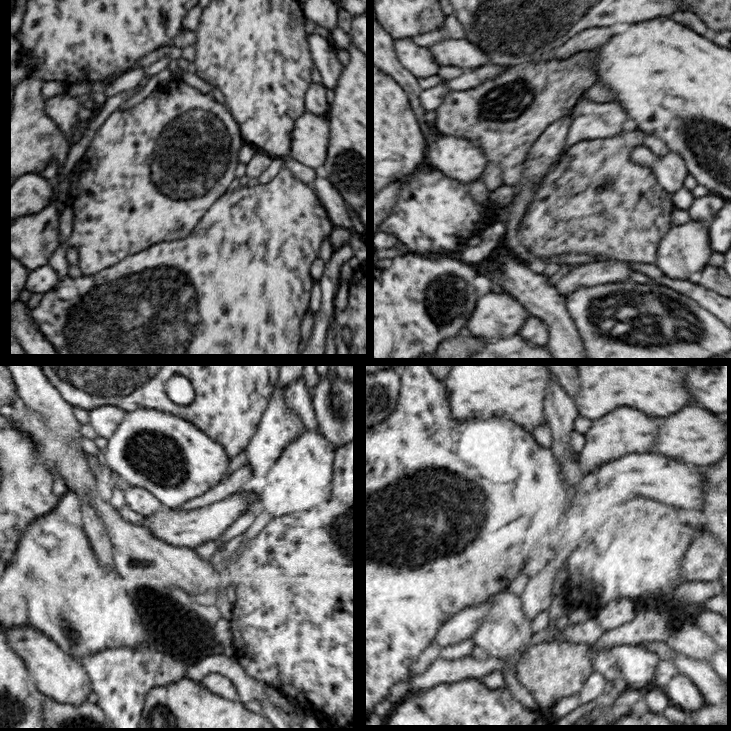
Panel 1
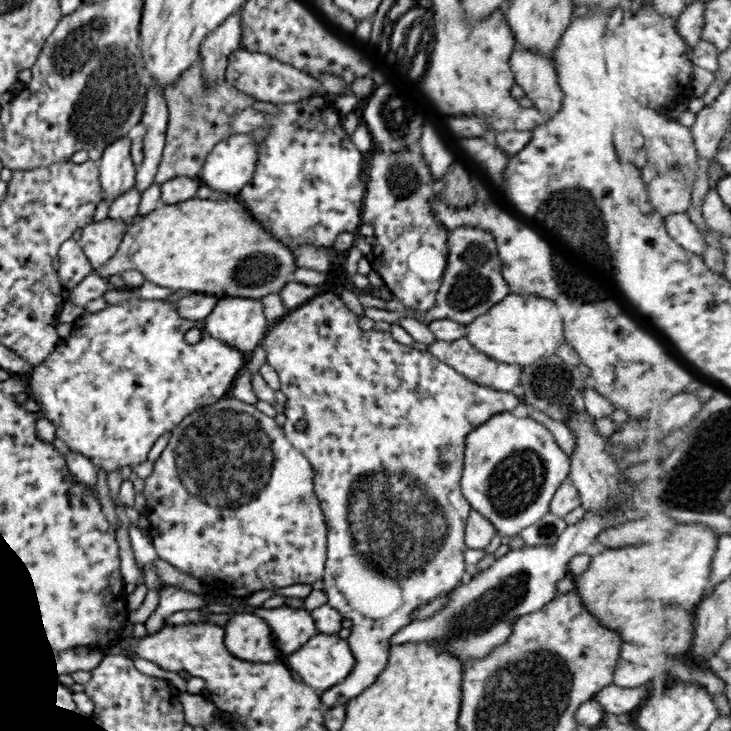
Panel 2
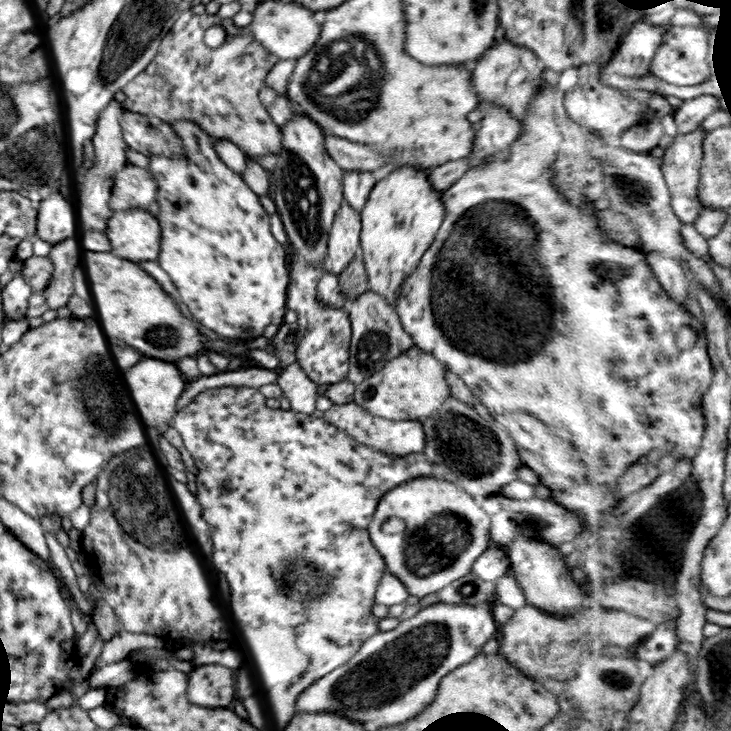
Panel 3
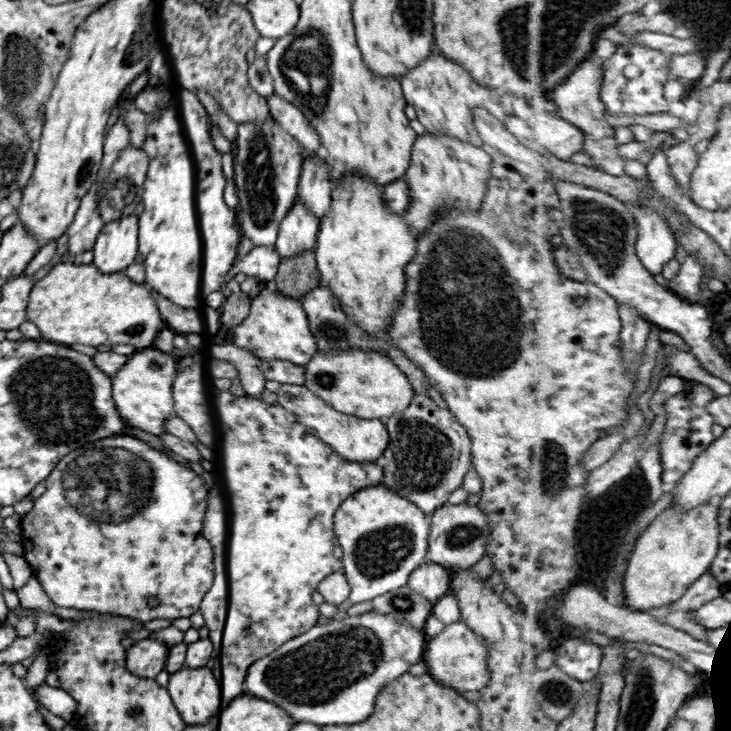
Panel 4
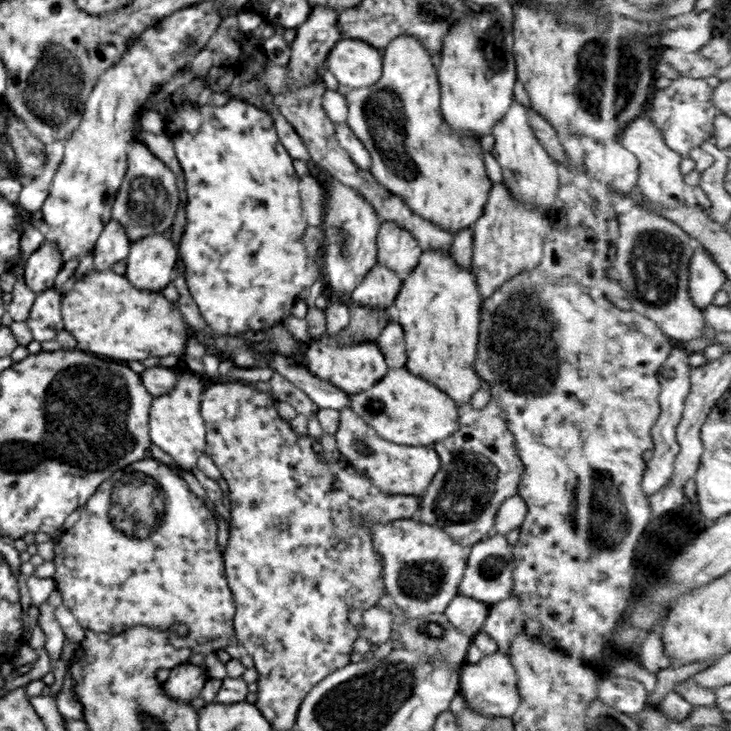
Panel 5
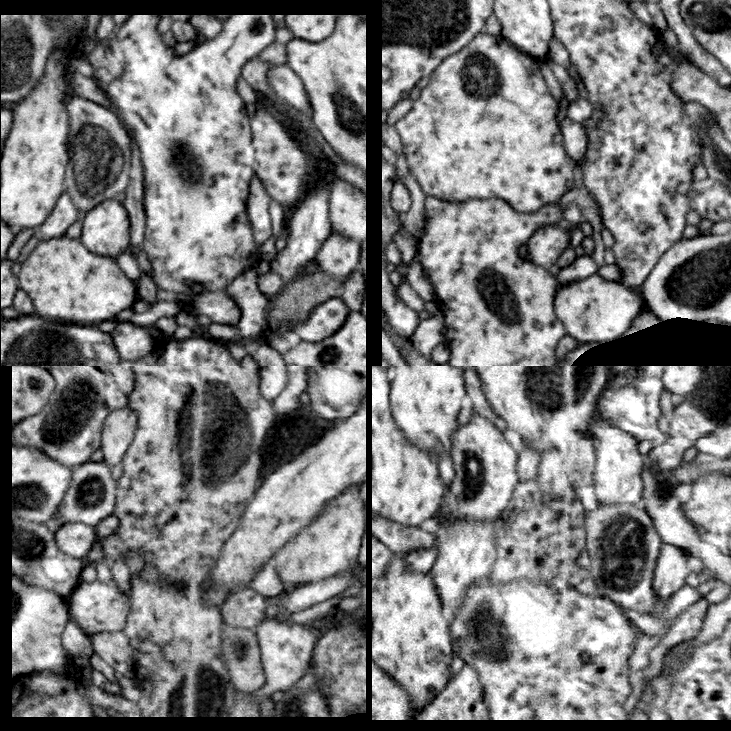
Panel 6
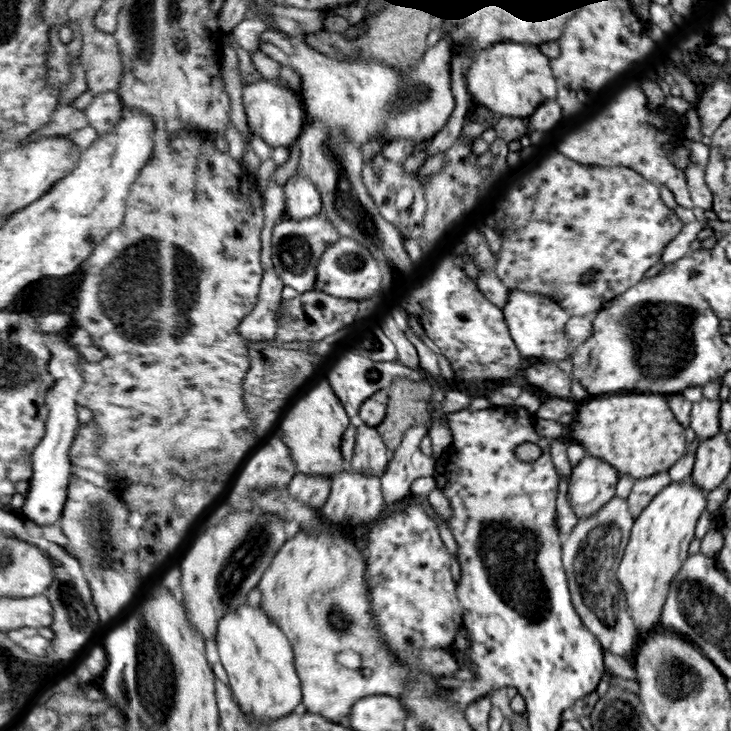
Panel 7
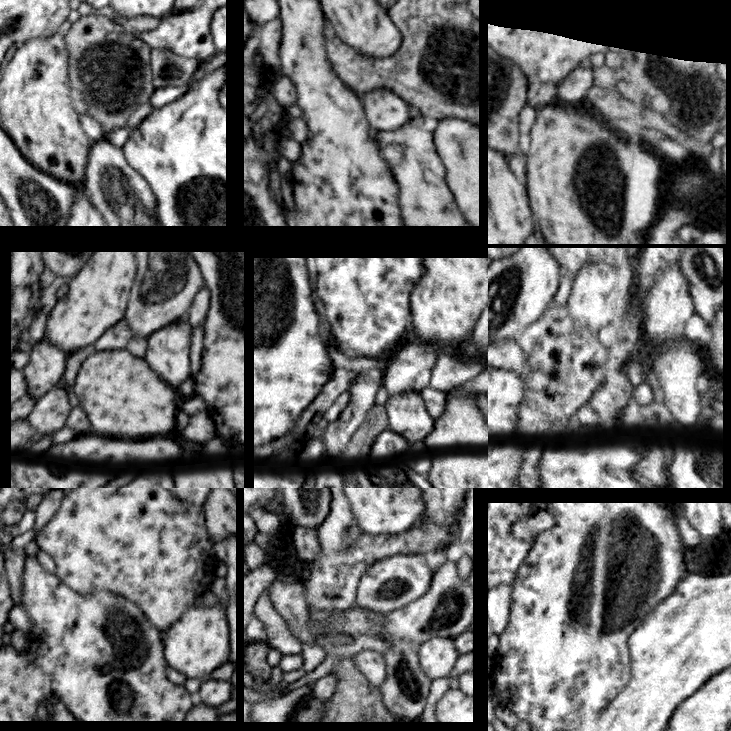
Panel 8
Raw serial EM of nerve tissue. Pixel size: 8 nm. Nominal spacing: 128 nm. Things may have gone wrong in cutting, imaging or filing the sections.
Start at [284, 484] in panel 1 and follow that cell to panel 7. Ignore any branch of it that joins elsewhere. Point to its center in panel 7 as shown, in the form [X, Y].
[350, 374]

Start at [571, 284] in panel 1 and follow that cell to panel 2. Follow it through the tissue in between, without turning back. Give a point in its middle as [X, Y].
[396, 109]

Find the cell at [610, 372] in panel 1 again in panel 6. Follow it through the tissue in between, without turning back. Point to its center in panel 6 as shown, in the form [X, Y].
[356, 112]

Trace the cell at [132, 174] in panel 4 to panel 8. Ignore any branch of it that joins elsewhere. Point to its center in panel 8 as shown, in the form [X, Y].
[166, 279]

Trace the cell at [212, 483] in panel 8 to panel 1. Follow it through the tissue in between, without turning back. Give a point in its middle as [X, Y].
[308, 143]

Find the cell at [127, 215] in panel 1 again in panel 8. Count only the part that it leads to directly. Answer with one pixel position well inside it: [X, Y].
[122, 532]

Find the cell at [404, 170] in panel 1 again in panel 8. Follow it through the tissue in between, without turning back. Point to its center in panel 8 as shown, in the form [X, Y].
[119, 394]

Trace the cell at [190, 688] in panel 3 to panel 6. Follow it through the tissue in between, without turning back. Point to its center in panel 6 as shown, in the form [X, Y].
[544, 247]

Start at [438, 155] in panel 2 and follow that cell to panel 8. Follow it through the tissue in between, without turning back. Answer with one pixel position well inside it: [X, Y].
[406, 415]

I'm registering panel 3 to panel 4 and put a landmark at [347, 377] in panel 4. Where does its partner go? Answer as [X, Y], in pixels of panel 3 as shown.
[376, 386]

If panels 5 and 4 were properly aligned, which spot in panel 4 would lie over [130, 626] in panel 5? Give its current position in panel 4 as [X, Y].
[101, 598]

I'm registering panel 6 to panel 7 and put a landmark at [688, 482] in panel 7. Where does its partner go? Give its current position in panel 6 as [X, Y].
[5, 239]

